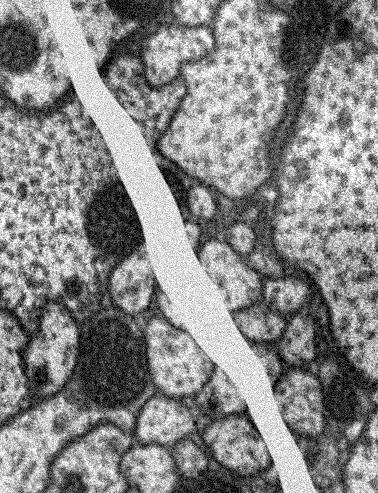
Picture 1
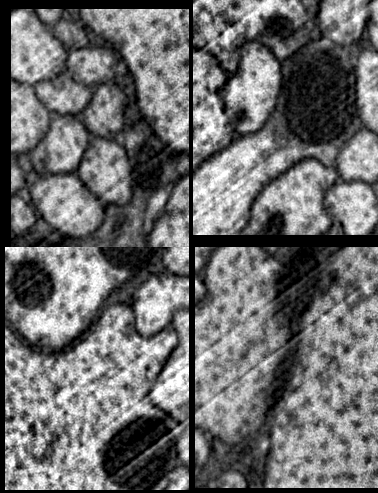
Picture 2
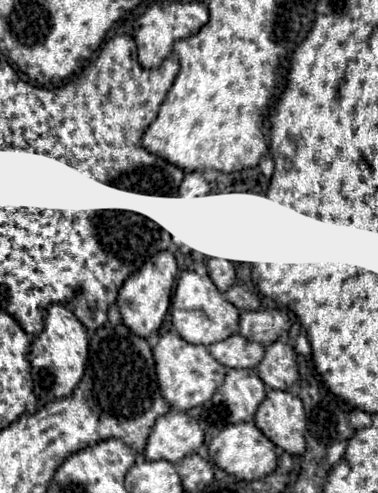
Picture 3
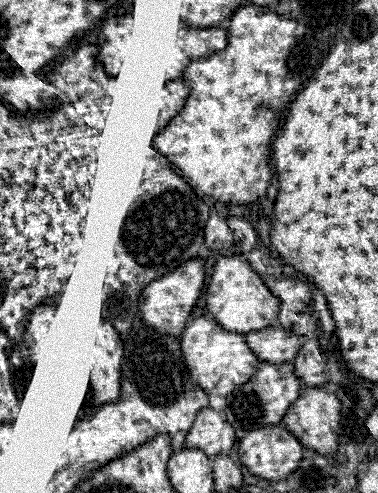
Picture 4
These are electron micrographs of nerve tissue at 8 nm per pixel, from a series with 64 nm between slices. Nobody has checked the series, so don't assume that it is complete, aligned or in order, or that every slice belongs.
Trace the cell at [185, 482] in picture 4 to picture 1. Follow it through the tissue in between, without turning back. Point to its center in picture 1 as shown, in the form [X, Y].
[152, 467]

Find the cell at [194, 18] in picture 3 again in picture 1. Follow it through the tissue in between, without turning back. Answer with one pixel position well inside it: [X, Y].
[164, 53]

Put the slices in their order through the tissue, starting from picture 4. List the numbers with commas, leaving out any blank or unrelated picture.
4, 3, 1, 2

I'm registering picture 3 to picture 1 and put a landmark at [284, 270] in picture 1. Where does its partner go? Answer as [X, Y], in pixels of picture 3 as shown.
[262, 304]

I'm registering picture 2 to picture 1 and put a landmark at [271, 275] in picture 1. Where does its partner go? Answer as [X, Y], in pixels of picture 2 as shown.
[76, 45]

